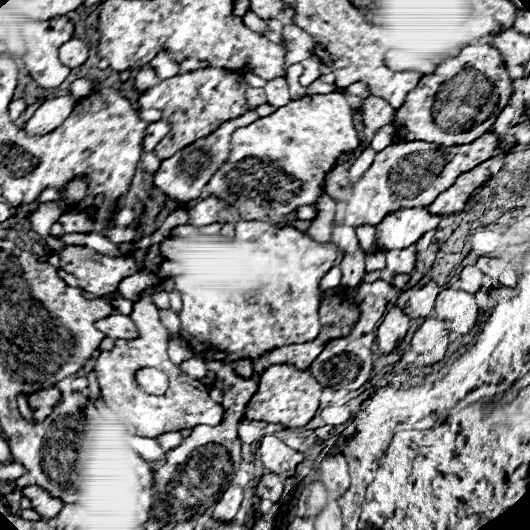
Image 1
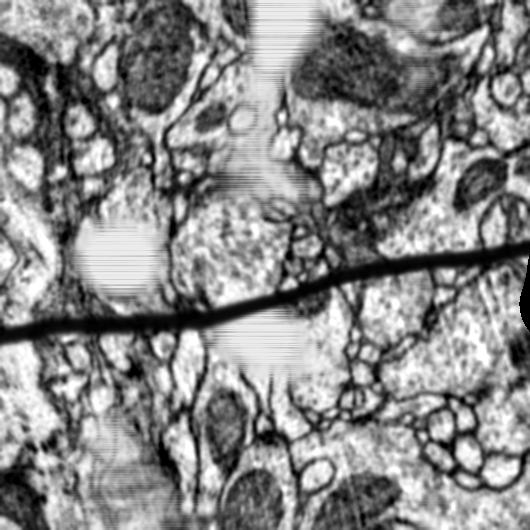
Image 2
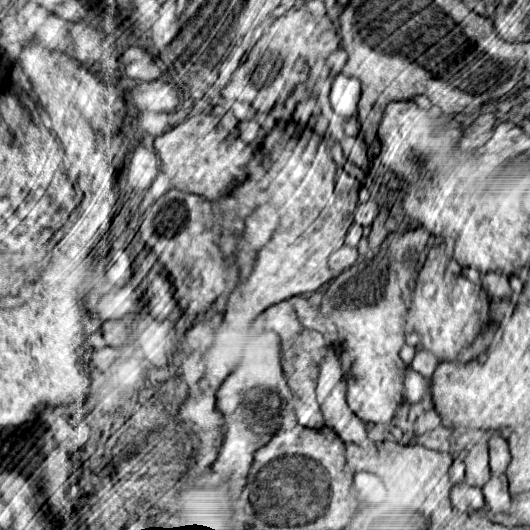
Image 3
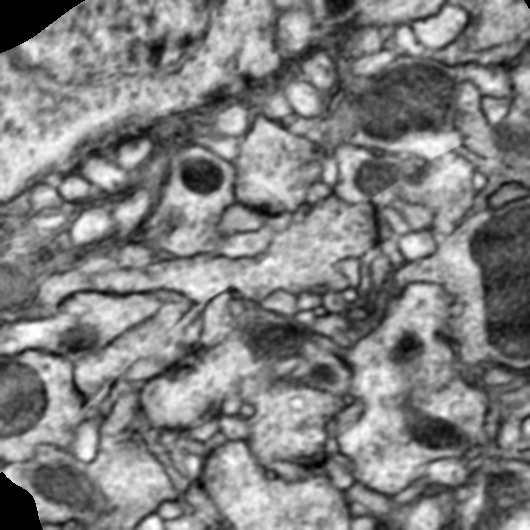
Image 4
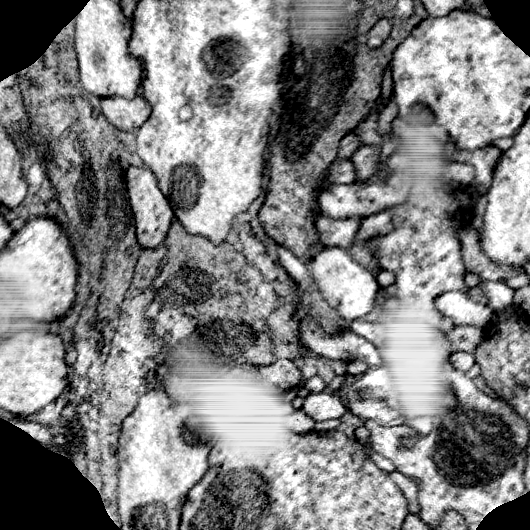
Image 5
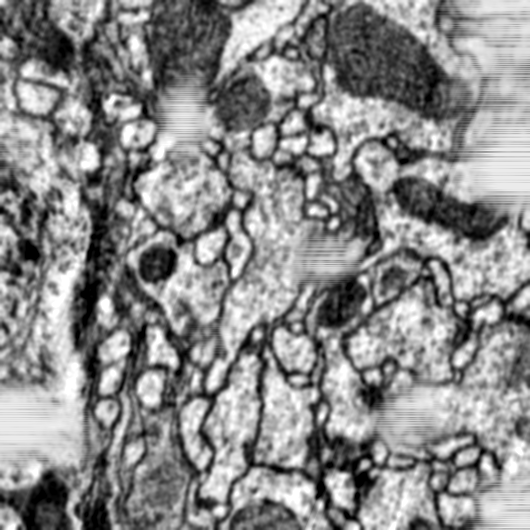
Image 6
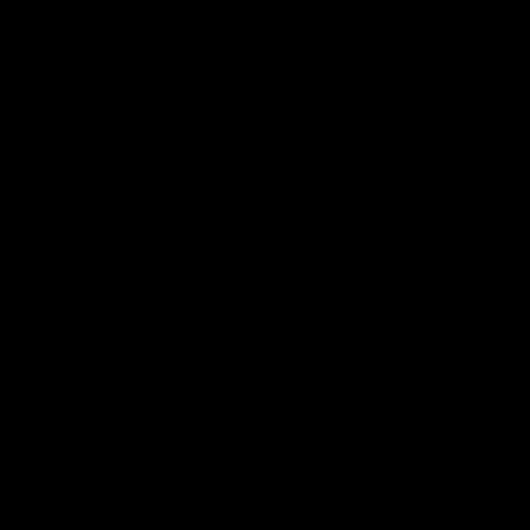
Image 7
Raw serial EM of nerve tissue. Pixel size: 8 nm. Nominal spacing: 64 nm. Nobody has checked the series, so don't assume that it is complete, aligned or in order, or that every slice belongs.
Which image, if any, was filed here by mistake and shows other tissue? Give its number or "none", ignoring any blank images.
5

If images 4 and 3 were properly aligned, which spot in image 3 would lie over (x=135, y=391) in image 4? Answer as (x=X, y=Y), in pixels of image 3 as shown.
(x=351, y=417)

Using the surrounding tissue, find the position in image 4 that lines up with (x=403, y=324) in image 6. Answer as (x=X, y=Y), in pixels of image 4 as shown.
(x=291, y=405)

